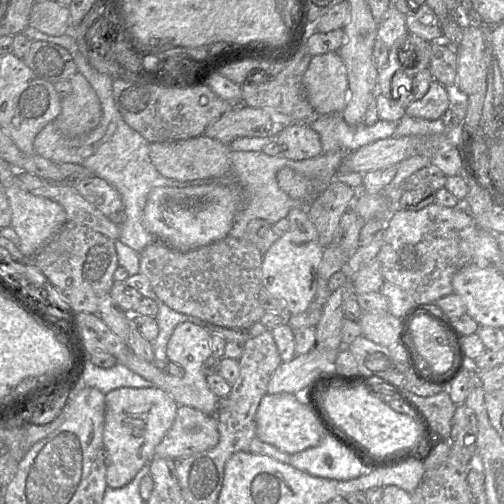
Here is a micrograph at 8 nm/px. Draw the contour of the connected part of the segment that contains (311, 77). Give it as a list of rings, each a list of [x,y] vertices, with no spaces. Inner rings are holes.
[[[338,52],[312,56],[303,85],[309,103],[320,115],[341,113],[348,103],[347,70]]]

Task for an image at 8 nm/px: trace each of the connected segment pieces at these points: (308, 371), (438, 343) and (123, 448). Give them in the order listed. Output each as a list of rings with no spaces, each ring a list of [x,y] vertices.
[[[314,347],[307,354],[296,355],[291,361],[281,363],[268,384],[267,394],[300,395],[320,372],[334,368],[338,352]]]
[[[425,315],[416,316],[410,325],[411,336],[419,355],[428,363],[435,375],[443,375],[450,368],[453,361],[453,349],[440,325]]]
[[[124,387],[105,395],[103,444],[108,487],[117,489],[127,485],[153,459],[155,448],[175,421],[178,407],[170,395],[157,387]]]

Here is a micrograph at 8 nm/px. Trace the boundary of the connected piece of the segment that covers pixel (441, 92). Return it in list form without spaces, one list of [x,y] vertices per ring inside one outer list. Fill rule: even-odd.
[[[433,81],[426,95],[411,103],[405,110],[405,115],[426,120],[448,118],[450,98],[446,88]]]

